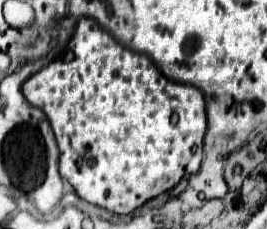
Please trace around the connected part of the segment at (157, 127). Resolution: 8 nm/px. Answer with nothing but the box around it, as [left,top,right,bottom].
[22,17,206,213]

